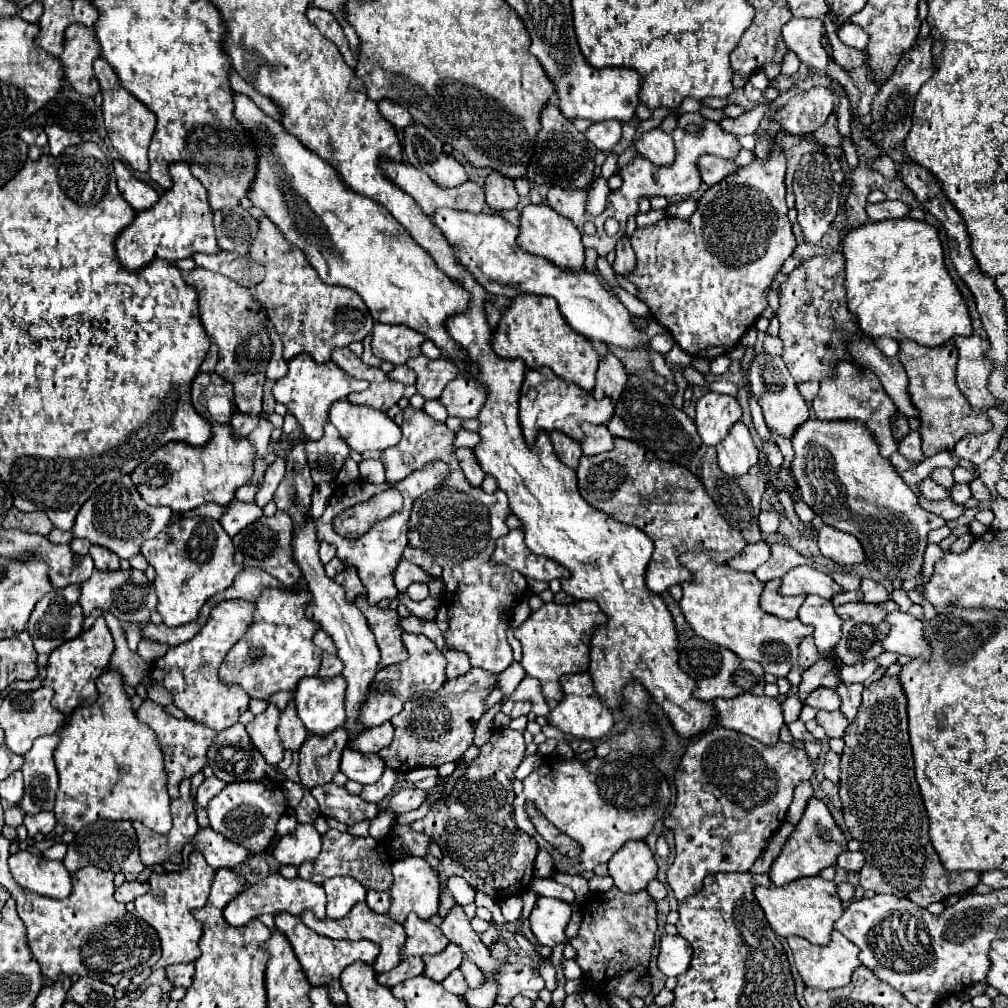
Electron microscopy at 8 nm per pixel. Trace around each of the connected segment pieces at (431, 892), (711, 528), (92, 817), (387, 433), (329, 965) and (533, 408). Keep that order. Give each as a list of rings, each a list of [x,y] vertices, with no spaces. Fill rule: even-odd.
[[[410,856],[406,860],[396,860],[396,862],[392,862],[392,874],[394,874],[394,884],[392,884],[390,892],[392,892],[394,902],[388,912],[388,916],[392,920],[404,924],[410,912],[416,912],[420,918],[428,920],[430,916],[434,916],[438,912],[438,890],[440,890],[438,874],[424,858]]]
[[[616,438],[614,444],[616,446],[610,452],[580,458],[576,470],[578,488],[588,504],[618,522],[634,524],[652,538],[654,552],[646,570],[646,584],[652,592],[662,594],[672,584],[692,580],[690,572],[676,560],[684,548],[708,552],[720,564],[742,552],[748,542],[720,516],[718,506],[693,473],[676,463],[666,465],[666,472],[660,470],[652,452],[638,442]],[[670,556],[674,556],[674,560],[668,560]]]
[[[104,672],[96,680],[96,686],[96,702],[78,706],[62,730],[56,732],[60,742],[54,750],[54,762],[60,776],[60,788],[56,794],[54,816],[72,832],[106,818],[140,820],[150,830],[168,834],[172,826],[170,798],[156,734],[148,724],[136,718],[120,672]]]
[[[346,398],[334,402],[330,408],[330,422],[338,428],[344,442],[356,450],[380,450],[392,448],[400,442],[402,430],[384,412],[370,410],[366,406],[354,406]]]
[[[280,912],[276,916],[276,928],[290,940],[306,976],[308,976],[308,982],[312,986],[318,986],[318,984],[330,984],[330,982],[336,982],[342,974],[342,970],[350,964],[354,964],[358,958],[366,958],[366,964],[372,966],[380,948],[370,942],[370,940],[358,940],[358,942],[352,942],[352,940],[330,940],[326,936],[320,936],[316,934],[314,930],[306,928],[304,922],[300,922],[298,916],[292,916],[288,912]]]
[[[538,368],[528,370],[522,390],[520,390],[520,426],[522,434],[526,438],[526,444],[534,446],[538,432],[552,432],[558,430],[572,440],[582,441],[584,433],[580,427],[582,422],[590,424],[606,424],[614,414],[614,404],[610,404],[610,398],[596,400],[590,392],[582,390],[578,384],[564,382],[558,378],[550,368]]]

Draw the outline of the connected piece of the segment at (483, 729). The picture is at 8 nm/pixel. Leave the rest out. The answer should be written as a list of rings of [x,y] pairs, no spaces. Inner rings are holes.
[[[502,702],[495,704],[491,707],[478,721],[474,734],[474,745],[481,747],[483,746],[492,735],[494,731],[493,720],[497,713],[501,711]]]

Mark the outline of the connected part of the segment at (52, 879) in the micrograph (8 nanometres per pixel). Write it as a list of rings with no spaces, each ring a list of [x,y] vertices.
[[[18,852],[8,858],[14,880],[32,892],[48,898],[66,898],[72,892],[70,872],[62,860],[36,858],[30,852]]]

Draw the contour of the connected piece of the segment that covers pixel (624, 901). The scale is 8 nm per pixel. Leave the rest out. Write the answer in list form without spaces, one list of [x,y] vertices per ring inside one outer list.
[[[614,888],[608,894],[596,894],[596,900],[600,900],[600,904],[604,908],[600,908],[596,912],[584,912],[582,918],[582,926],[580,932],[574,940],[570,940],[570,944],[576,948],[576,962],[580,964],[582,972],[584,972],[584,980],[588,984],[594,984],[590,988],[594,988],[596,992],[600,992],[602,996],[622,996],[622,998],[630,998],[630,996],[640,996],[644,998],[650,992],[650,974],[648,974],[648,960],[650,960],[650,952],[654,946],[654,934],[656,934],[656,904],[650,902],[648,892],[638,892],[638,894],[630,894],[630,898],[626,898],[626,894],[620,894],[618,888]]]

